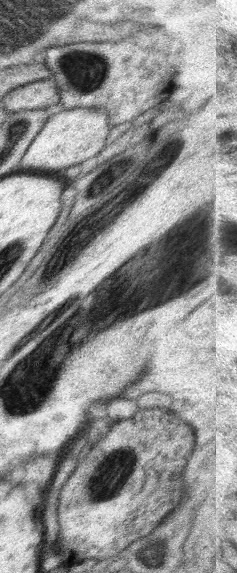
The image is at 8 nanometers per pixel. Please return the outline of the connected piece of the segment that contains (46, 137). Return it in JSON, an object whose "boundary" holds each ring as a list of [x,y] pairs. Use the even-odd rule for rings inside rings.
{"boundary":[[[101,107],[62,109],[45,121],[25,149],[19,166],[35,170],[35,173],[47,173],[90,160],[106,145],[105,138],[111,127],[109,121],[108,112]]]}

